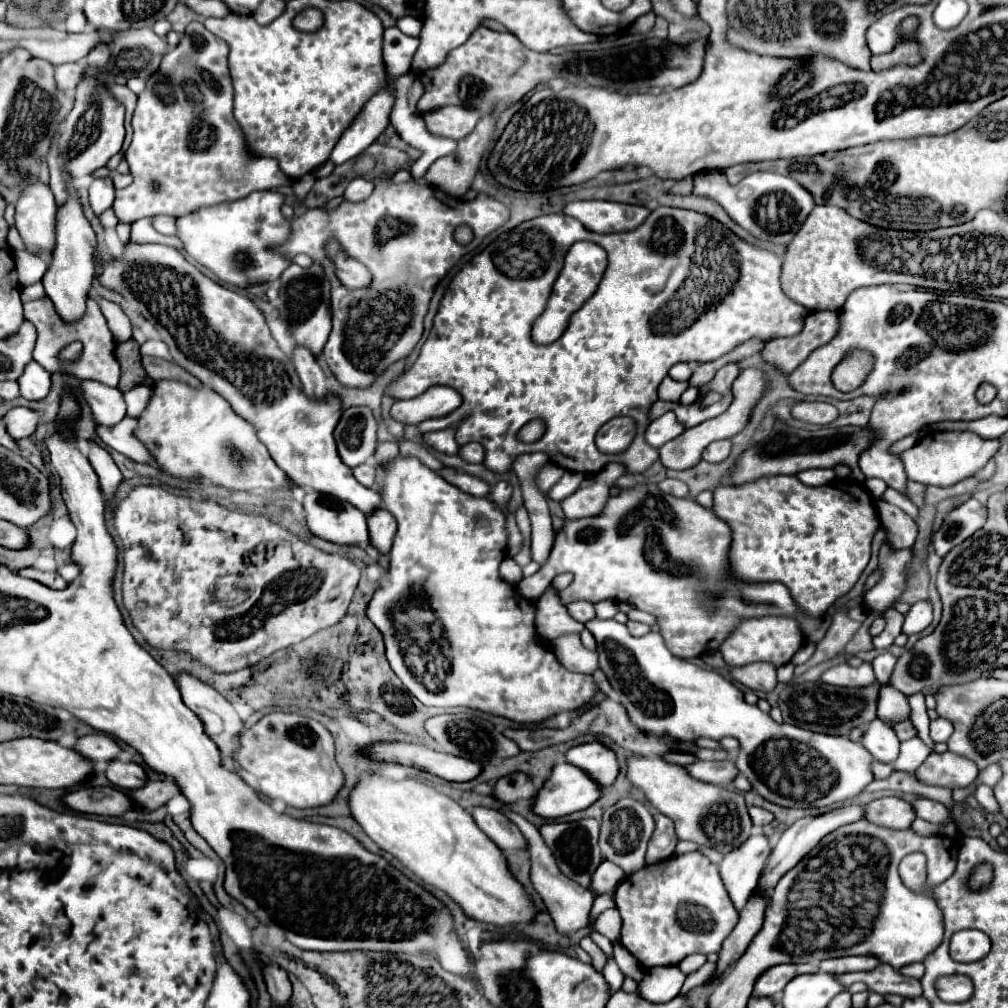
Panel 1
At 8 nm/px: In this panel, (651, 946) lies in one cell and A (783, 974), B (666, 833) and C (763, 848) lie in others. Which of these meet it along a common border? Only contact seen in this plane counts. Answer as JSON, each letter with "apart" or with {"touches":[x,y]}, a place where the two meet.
{"A":"apart","B":{"touches":[661,860]},"C":{"touches":[726,889]}}

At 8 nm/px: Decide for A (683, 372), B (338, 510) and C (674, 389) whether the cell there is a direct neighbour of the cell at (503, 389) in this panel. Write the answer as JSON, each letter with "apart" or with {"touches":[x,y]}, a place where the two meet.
{"A":{"touches":[673,365]},"B":"apart","C":{"touches":[658,386]}}

